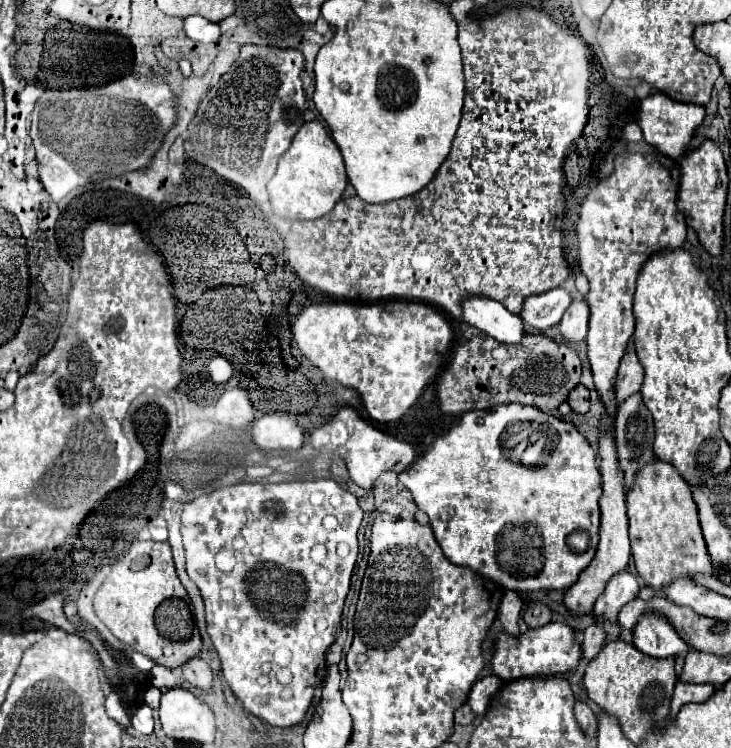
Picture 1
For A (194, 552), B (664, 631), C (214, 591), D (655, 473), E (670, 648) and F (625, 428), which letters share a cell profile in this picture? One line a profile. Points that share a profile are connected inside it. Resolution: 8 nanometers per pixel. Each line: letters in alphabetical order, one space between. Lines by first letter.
A C
B E
D
F

